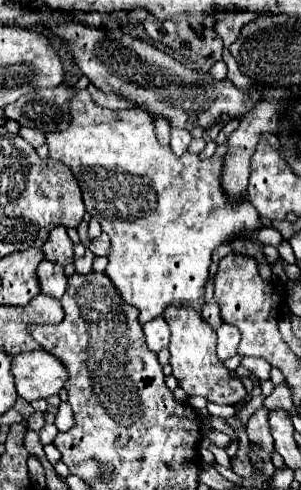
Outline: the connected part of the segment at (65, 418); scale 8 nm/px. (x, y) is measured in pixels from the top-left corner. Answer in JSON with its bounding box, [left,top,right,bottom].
[54,403,74,431]

